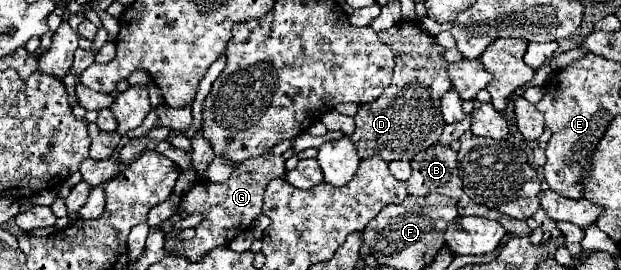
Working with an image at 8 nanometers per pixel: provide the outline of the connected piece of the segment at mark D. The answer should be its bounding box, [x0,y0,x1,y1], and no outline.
[349,22,451,162]

